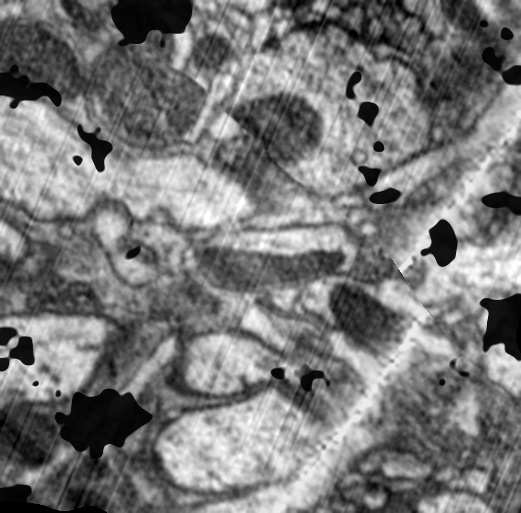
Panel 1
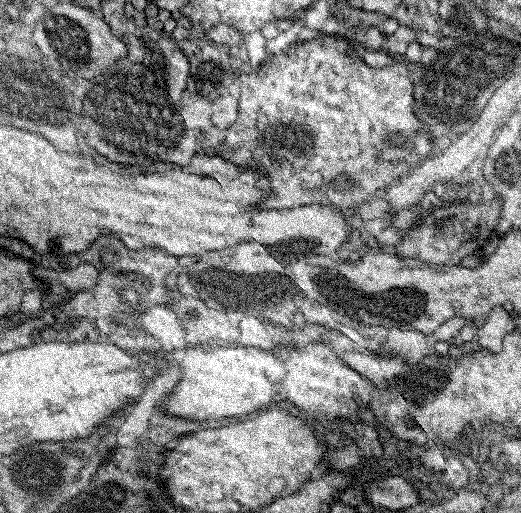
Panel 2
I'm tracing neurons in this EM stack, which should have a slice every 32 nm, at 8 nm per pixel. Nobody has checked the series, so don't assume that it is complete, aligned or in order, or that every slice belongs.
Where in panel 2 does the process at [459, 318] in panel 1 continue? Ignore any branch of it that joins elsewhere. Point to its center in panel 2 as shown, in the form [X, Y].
[469, 332]

